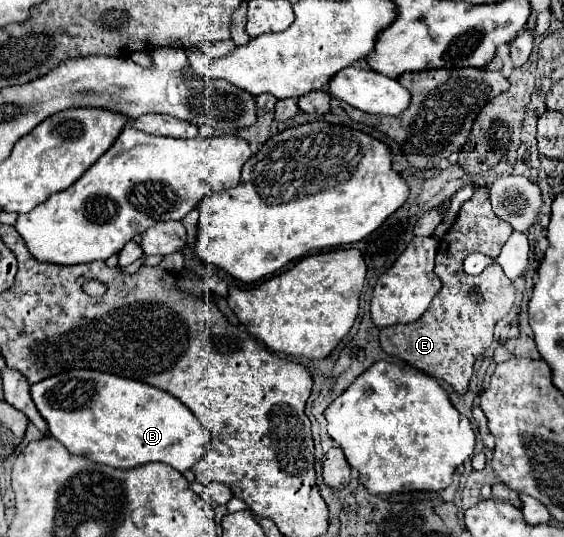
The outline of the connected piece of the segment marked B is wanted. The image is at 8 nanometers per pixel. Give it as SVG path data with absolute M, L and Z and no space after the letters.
M91 369L65 371L31 385L31 397L41 417L47 421L51 435L59 443L63 443L69 453L87 457L95 463L115 469L133 469L151 461L159 461L185 473L205 455L209 447L207 431L201 427L199 419L195 419L195 415L183 403L179 403L179 399L167 395L167 391L163 389L145 385L141 381L115 377L111 373L99 373Z

